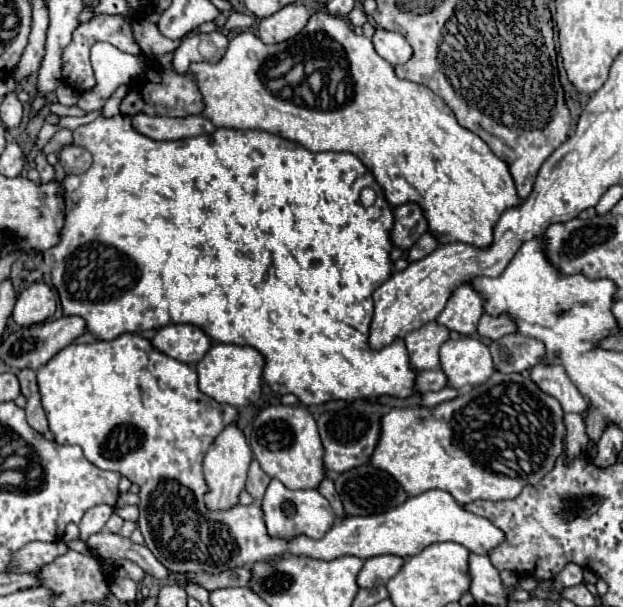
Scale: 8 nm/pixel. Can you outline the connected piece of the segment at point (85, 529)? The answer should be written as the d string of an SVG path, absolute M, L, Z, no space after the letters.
M96 505L92 509L88 509L82 517L82 521L78 523L80 527L80 539L84 541L86 537L90 537L92 533L98 533L104 529L108 517L114 513L114 507L110 505Z

